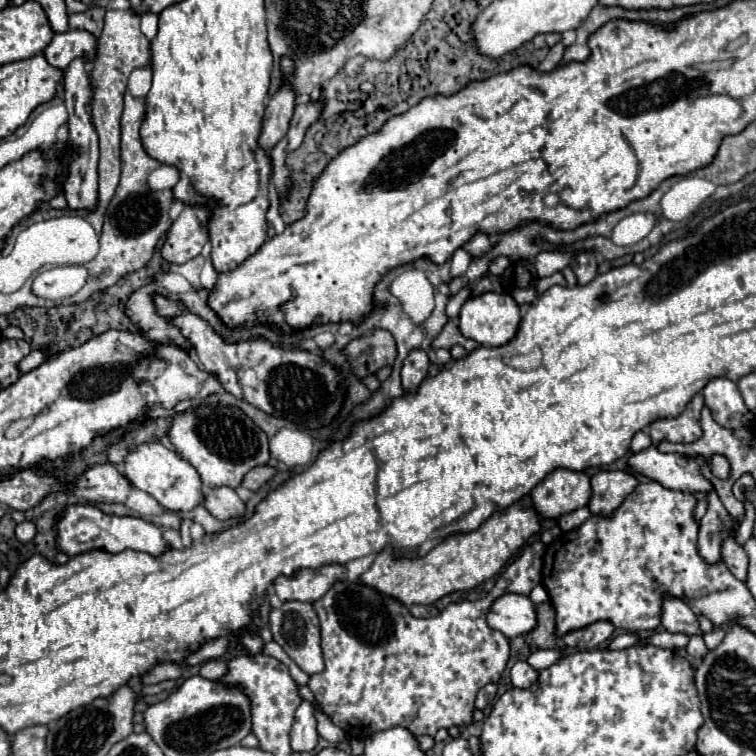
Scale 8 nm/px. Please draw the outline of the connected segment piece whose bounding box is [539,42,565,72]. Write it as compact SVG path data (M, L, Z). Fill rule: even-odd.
M557 42L557 44L549 50L547 58L539 64L539 70L549 72L549 70L553 70L555 66L559 66L559 62L561 62L561 58L563 58L563 52L565 52L565 44L563 44L563 42Z

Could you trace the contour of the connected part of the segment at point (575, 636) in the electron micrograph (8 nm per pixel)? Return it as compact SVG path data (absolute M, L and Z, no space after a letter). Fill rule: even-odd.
M601 620L601 622L593 622L585 628L573 630L565 634L565 644L571 648L579 648L579 650L593 650L601 644L605 644L615 632L615 626L609 620Z

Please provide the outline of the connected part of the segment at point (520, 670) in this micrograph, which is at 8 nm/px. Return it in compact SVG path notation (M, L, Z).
M517 662L511 668L511 684L515 688L529 688L531 684L537 682L539 672L535 668L531 668L527 662Z

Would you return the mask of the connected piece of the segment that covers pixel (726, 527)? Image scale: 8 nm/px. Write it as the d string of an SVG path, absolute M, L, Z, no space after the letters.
M715 490L709 492L709 508L707 514L701 518L699 526L699 554L711 564L719 562L723 540L733 536L733 532L739 528L739 522L733 520L733 516L729 516Z

